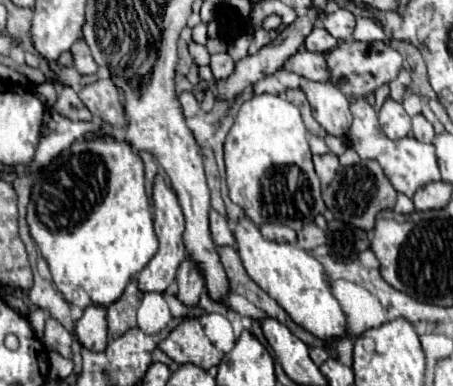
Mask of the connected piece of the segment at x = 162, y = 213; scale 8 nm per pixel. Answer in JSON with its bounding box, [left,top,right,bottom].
[138,176,186,292]

